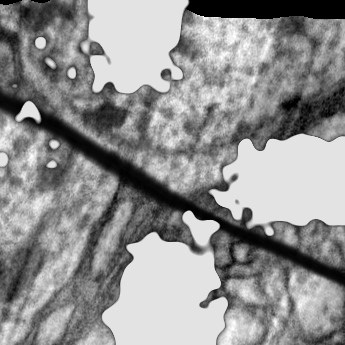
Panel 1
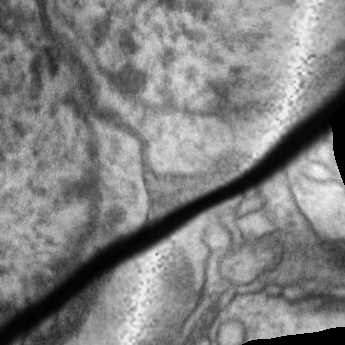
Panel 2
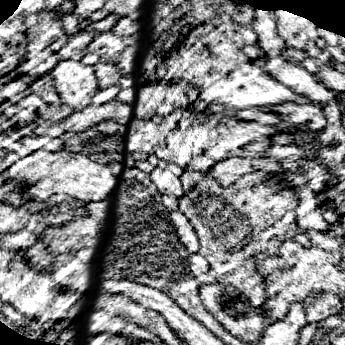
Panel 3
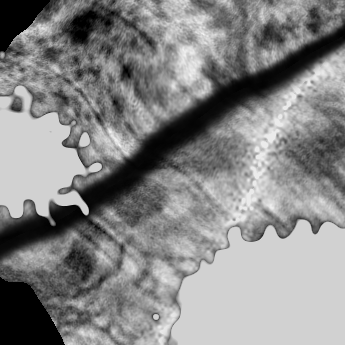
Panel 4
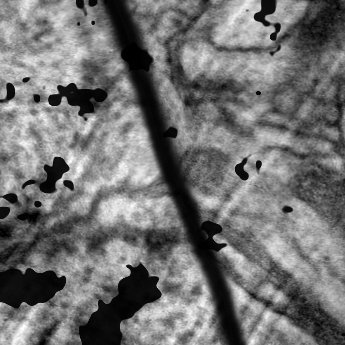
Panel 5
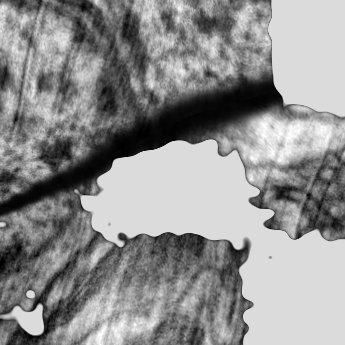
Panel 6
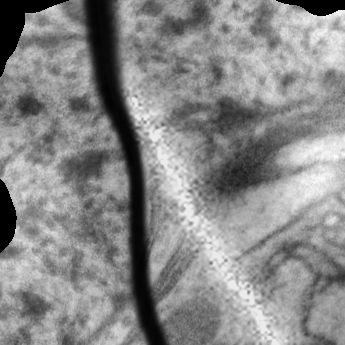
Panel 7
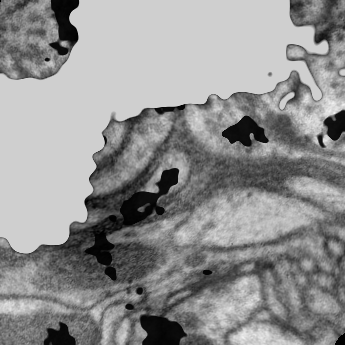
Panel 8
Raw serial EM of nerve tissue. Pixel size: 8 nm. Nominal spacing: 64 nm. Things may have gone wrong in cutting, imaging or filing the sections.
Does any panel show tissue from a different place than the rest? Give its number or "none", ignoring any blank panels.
3

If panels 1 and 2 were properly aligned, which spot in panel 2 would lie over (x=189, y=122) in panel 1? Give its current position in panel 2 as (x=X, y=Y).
(x=214, y=83)

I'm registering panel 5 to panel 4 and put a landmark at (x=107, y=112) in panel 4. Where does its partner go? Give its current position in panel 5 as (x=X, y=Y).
(x=186, y=290)

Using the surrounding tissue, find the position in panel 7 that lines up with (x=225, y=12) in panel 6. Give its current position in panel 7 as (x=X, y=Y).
(x=203, y=10)

